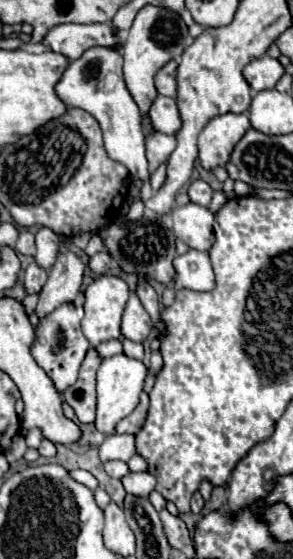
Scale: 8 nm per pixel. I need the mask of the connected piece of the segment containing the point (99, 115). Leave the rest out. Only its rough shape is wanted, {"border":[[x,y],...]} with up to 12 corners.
{"border":[[120,52],[70,62],[56,94],[98,120],[108,156],[150,176]]}

